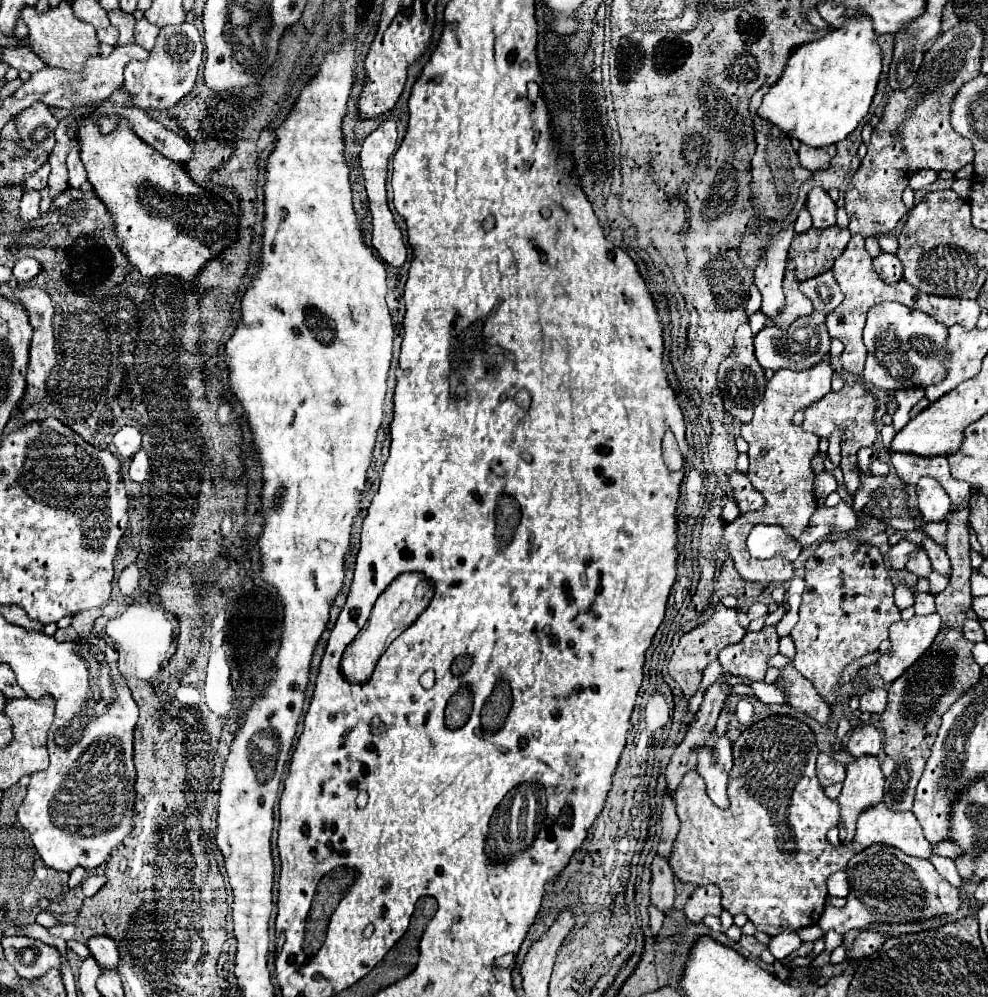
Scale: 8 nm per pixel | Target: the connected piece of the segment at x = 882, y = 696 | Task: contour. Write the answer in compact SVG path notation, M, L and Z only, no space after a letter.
M873 688L873 690L867 690L859 696L859 710L861 712L881 714L885 704L887 704L887 692L883 688Z

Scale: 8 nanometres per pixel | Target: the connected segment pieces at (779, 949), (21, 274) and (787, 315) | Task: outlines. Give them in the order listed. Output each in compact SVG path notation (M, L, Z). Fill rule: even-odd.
M783 930L781 934L773 936L771 942L769 942L769 950L771 954L775 956L775 960L783 960L787 958L793 950L797 950L801 944L797 932L791 932L791 930Z
M21 258L13 268L13 276L17 282L29 282L39 272L41 272L41 264L35 258Z
M787 262L785 282L783 282L787 302L785 302L783 312L775 318L775 326L779 326L779 328L789 328L789 324L793 324L797 318L809 316L813 312L811 300L799 290L799 284L791 274L793 274L793 266L791 266L791 262Z

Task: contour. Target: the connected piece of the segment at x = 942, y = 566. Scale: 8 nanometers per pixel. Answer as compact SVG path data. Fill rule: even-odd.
M925 538L923 542L923 548L931 560L931 568L943 576L949 576L951 574L951 562L949 562L949 556L945 552L943 546L939 546L935 540L931 538Z

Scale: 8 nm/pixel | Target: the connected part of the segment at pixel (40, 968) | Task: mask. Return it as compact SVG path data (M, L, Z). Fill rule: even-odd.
M5 936L3 950L7 962L19 972L19 976L27 980L39 978L51 968L61 968L57 948L29 936Z

